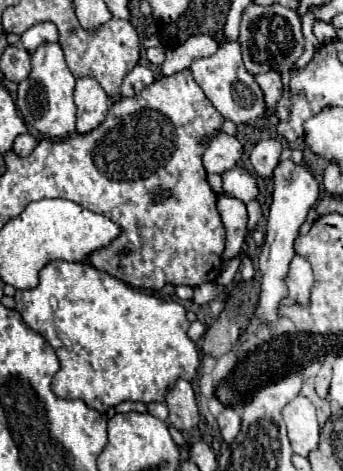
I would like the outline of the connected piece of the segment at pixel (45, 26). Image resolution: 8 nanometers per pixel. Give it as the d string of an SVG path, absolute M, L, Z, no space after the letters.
M38 23L34 27L30 27L22 37L22 47L32 53L40 43L56 43L58 41L58 29L54 23Z

